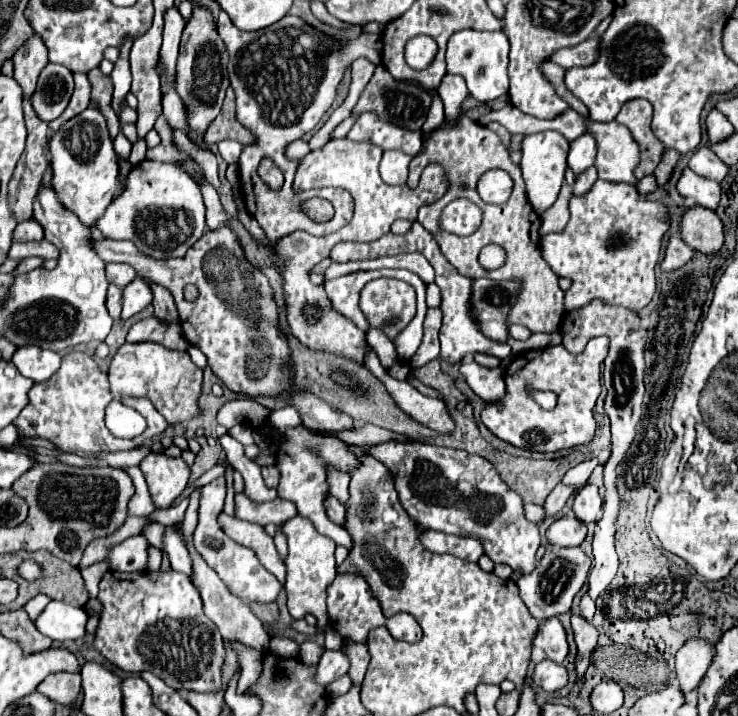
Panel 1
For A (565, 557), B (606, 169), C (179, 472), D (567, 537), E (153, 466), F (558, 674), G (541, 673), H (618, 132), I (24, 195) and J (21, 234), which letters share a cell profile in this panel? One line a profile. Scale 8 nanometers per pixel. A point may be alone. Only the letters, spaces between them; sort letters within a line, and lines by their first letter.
A
B H
C E
D
F G
I
J

